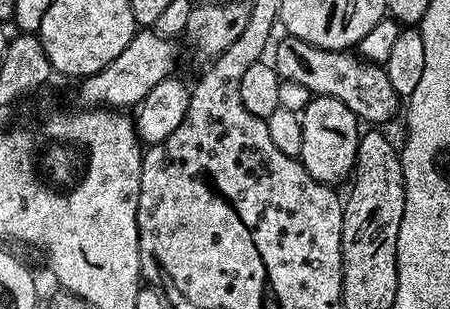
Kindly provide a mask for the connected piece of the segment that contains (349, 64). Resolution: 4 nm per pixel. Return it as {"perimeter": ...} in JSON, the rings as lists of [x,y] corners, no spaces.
{"perimeter":[[[283,36],[278,42],[279,39],[273,46],[273,65],[280,79],[294,80],[296,84],[302,84],[309,88],[313,96],[341,100],[341,104],[345,104],[345,108],[356,114],[363,124],[391,122],[398,110],[400,113],[400,96],[393,92],[393,84],[389,84],[389,76],[383,71],[382,65],[369,62],[355,52],[326,50],[300,38]]]}

